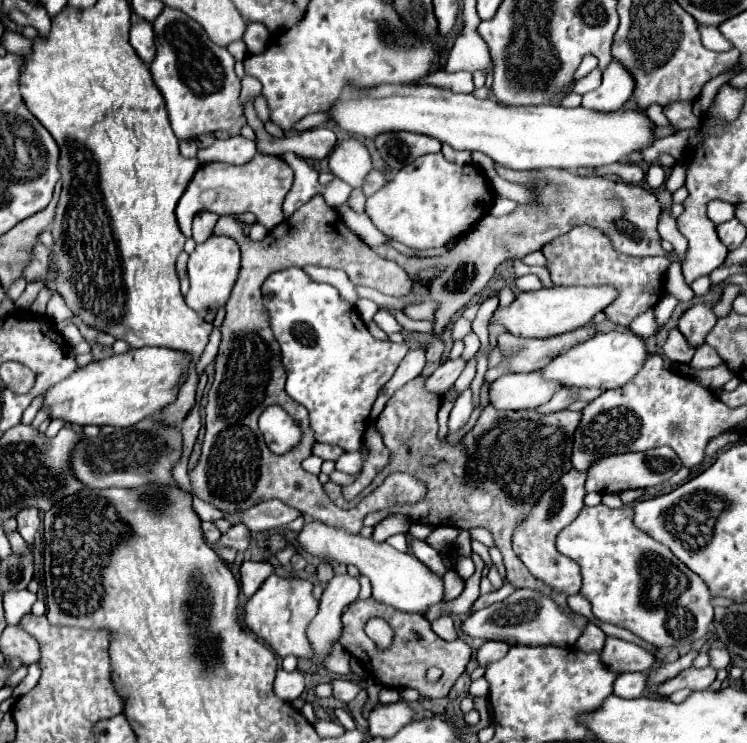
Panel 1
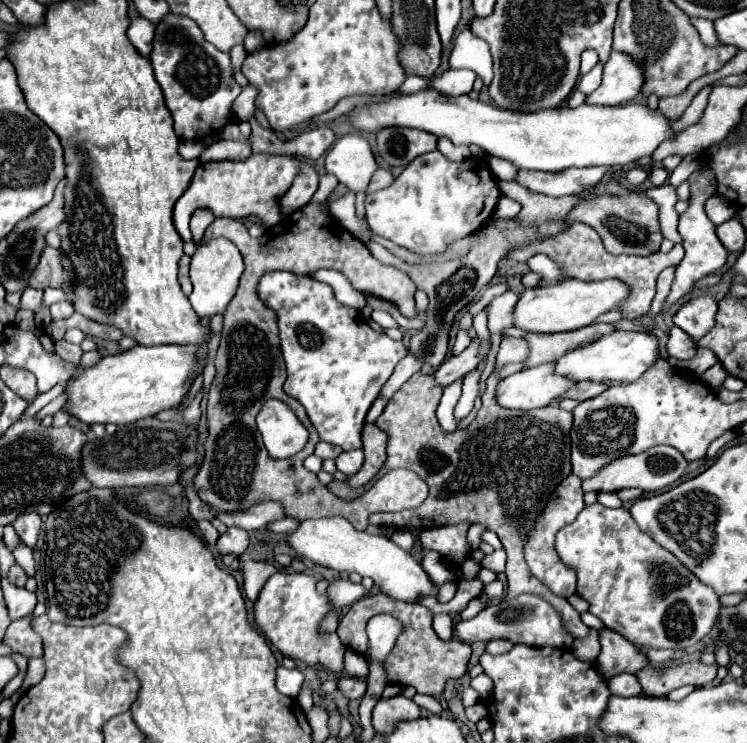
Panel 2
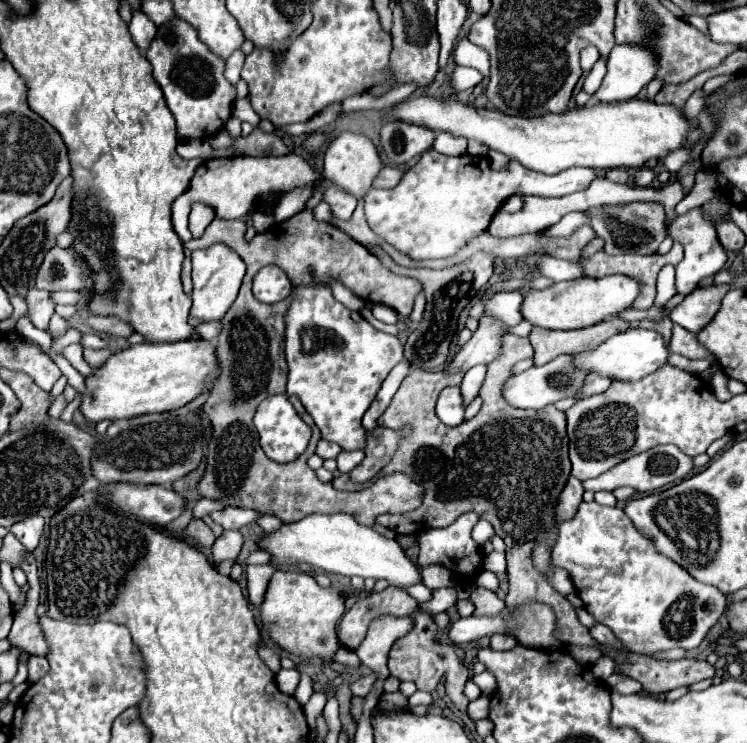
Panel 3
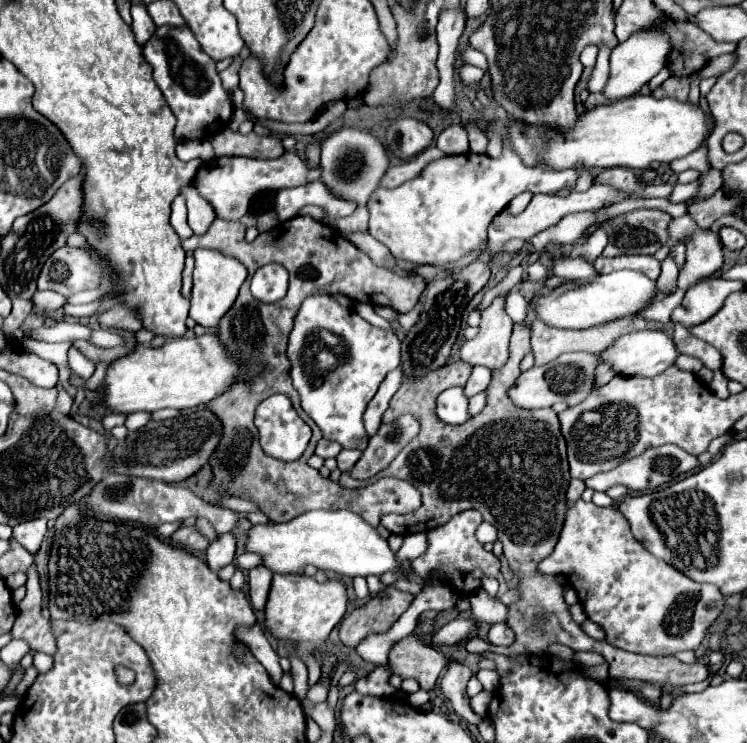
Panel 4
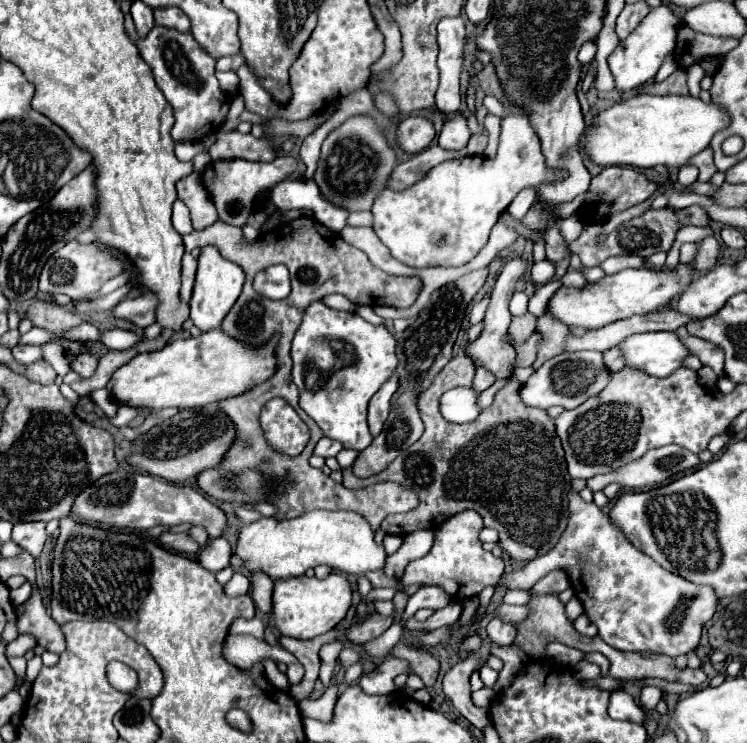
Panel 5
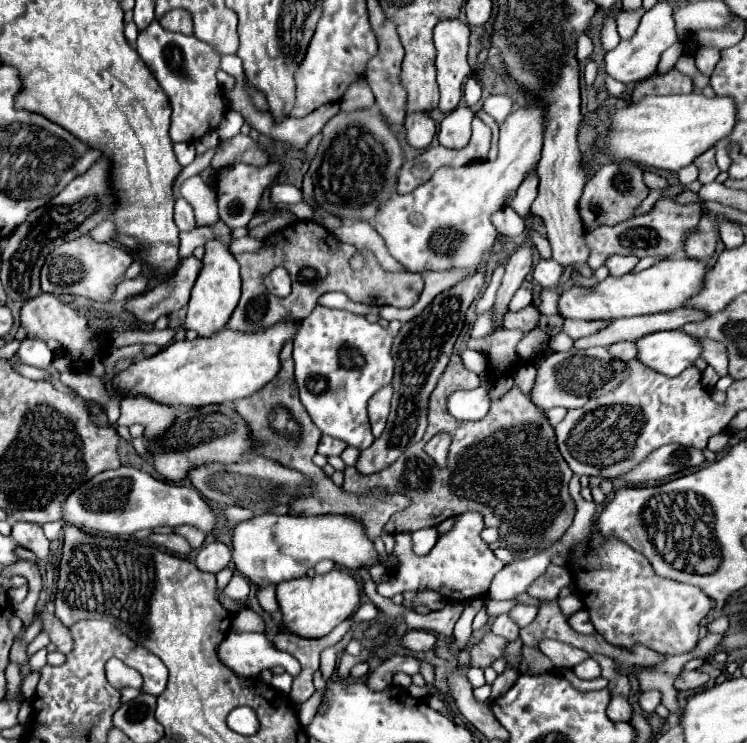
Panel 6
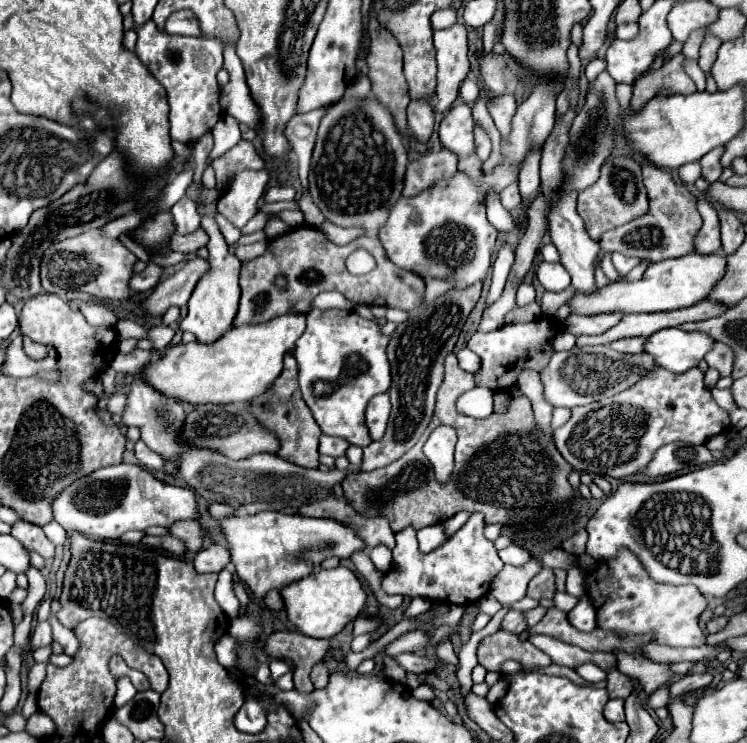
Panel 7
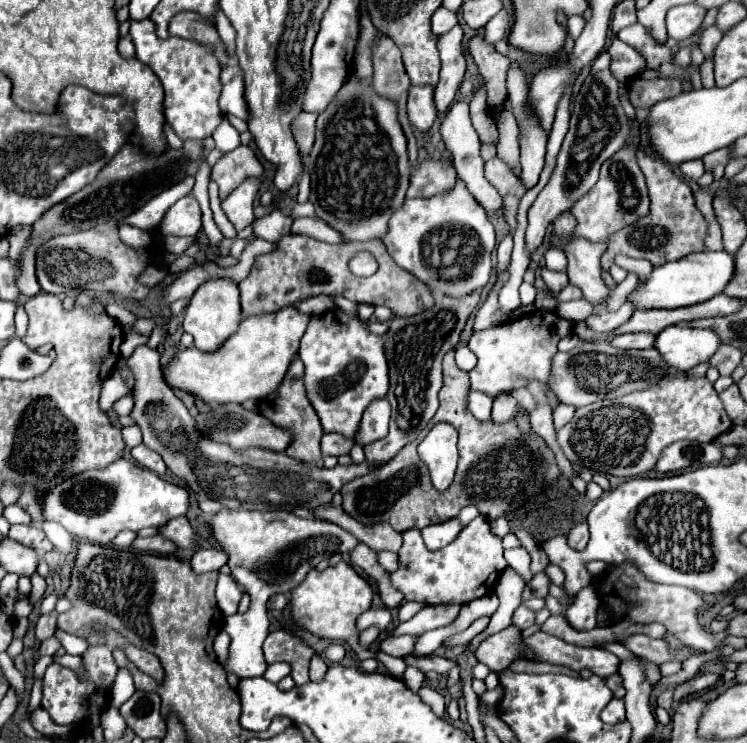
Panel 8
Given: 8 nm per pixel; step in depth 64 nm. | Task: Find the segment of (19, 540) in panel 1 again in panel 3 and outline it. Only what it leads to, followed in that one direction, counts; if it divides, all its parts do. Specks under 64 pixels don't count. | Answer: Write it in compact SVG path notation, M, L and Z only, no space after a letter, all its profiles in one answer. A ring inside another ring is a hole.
M26 554L20 568L28 576L30 590L26 592L24 606L14 614L14 624L12 624L12 630L8 634L8 640L12 646L18 646L28 654L46 656L48 654L48 642L44 638L44 632L40 628L40 618L36 614L38 596L40 596L40 578L38 578L34 556Z

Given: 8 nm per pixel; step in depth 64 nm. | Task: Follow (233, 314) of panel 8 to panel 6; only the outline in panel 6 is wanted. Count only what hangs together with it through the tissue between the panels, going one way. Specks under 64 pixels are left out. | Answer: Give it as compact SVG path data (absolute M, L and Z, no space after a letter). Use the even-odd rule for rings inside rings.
M208 132L208 134L204 134L204 136L196 142L196 154L200 156L200 154L204 154L206 150L214 148L216 144L218 144L218 134L216 134L216 132ZM210 240L206 244L206 256L204 256L204 268L194 284L194 290L192 290L192 298L188 302L188 314L186 314L186 320L184 320L184 330L194 330L198 332L198 336L212 336L216 332L220 332L236 304L238 304L238 298L240 298L240 266L236 262L236 258L230 254L228 246L222 242L222 240Z

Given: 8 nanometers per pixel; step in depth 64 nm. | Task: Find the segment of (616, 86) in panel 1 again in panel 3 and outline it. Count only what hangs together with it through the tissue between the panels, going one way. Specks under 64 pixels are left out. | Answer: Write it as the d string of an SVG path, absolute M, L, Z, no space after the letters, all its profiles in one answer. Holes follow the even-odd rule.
M642 44L614 46L608 56L608 74L594 94L602 102L622 102L638 92L658 72L658 56Z

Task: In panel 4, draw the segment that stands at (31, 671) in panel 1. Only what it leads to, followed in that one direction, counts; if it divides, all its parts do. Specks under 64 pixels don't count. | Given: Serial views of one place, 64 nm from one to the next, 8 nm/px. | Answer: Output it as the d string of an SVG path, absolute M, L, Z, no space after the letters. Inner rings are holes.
M40 652L34 654L34 666L38 668L38 672L46 672L46 670L50 670L52 664L54 664L54 658L52 658L52 656L48 656L48 654L40 654Z

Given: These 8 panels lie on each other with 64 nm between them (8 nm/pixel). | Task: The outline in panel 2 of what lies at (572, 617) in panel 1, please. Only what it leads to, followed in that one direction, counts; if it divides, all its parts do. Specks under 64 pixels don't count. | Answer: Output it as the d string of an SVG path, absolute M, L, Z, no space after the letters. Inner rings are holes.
M522 594L514 600L502 600L500 606L484 608L480 614L476 614L470 620L460 620L454 626L454 636L466 644L472 644L476 640L492 640L492 638L506 638L514 644L526 644L526 646L550 646L550 648L570 648L572 636L562 628L562 620L558 612L542 598L532 594Z

